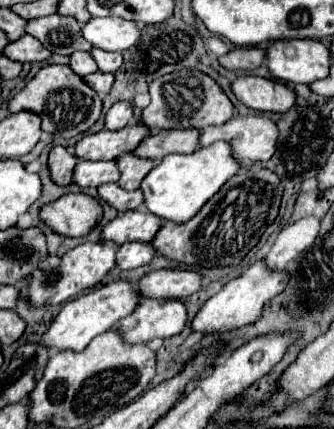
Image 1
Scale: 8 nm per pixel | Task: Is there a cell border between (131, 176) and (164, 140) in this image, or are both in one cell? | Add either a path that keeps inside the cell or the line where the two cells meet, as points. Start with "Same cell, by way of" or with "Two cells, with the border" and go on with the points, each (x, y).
Two cells, with the border (134, 153), (136, 156), (139, 156), (140, 158), (151, 158), (152, 160), (158, 162)

